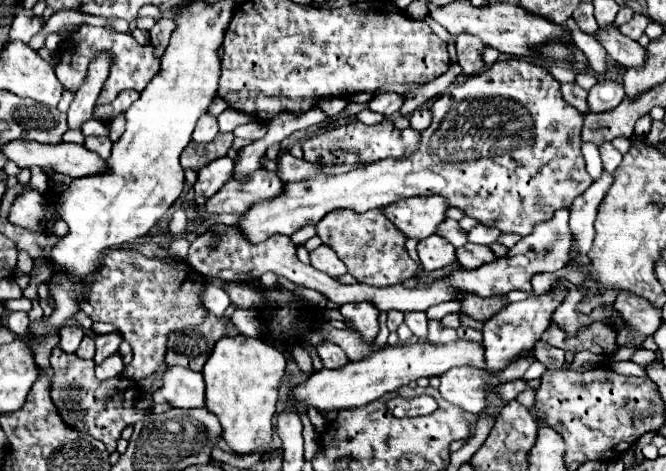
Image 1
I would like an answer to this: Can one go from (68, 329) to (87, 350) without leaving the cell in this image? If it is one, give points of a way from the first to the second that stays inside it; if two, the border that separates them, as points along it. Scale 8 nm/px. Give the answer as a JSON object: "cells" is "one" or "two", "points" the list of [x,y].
{"cells":"two","points":[[75,353],[79,349],[79,346],[81,345],[81,342],[84,340],[84,337],[86,335]]}

